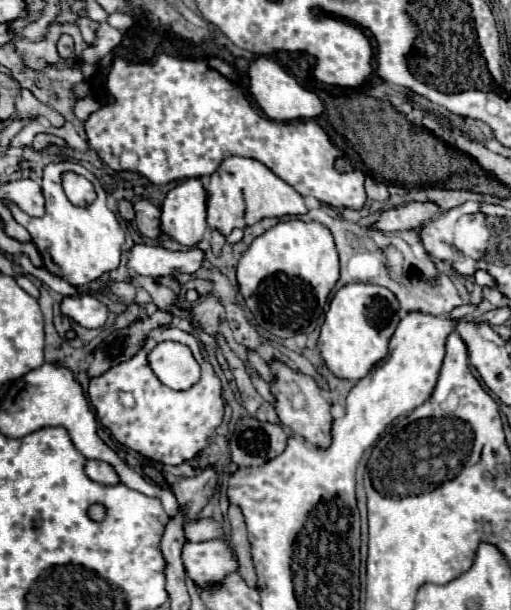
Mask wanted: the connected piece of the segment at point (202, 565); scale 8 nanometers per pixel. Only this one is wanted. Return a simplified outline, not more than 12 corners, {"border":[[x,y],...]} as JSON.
{"border":[[185,542],[181,558],[199,588],[239,570],[231,542]]}

